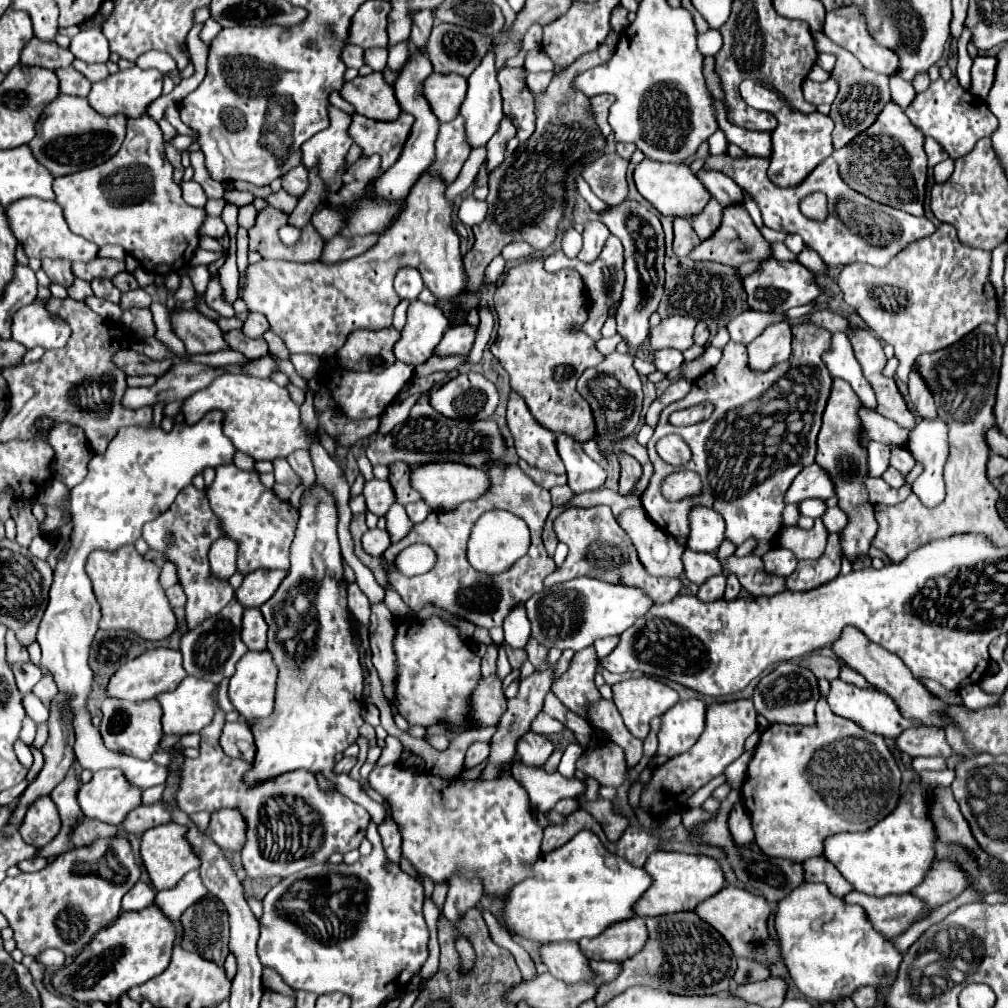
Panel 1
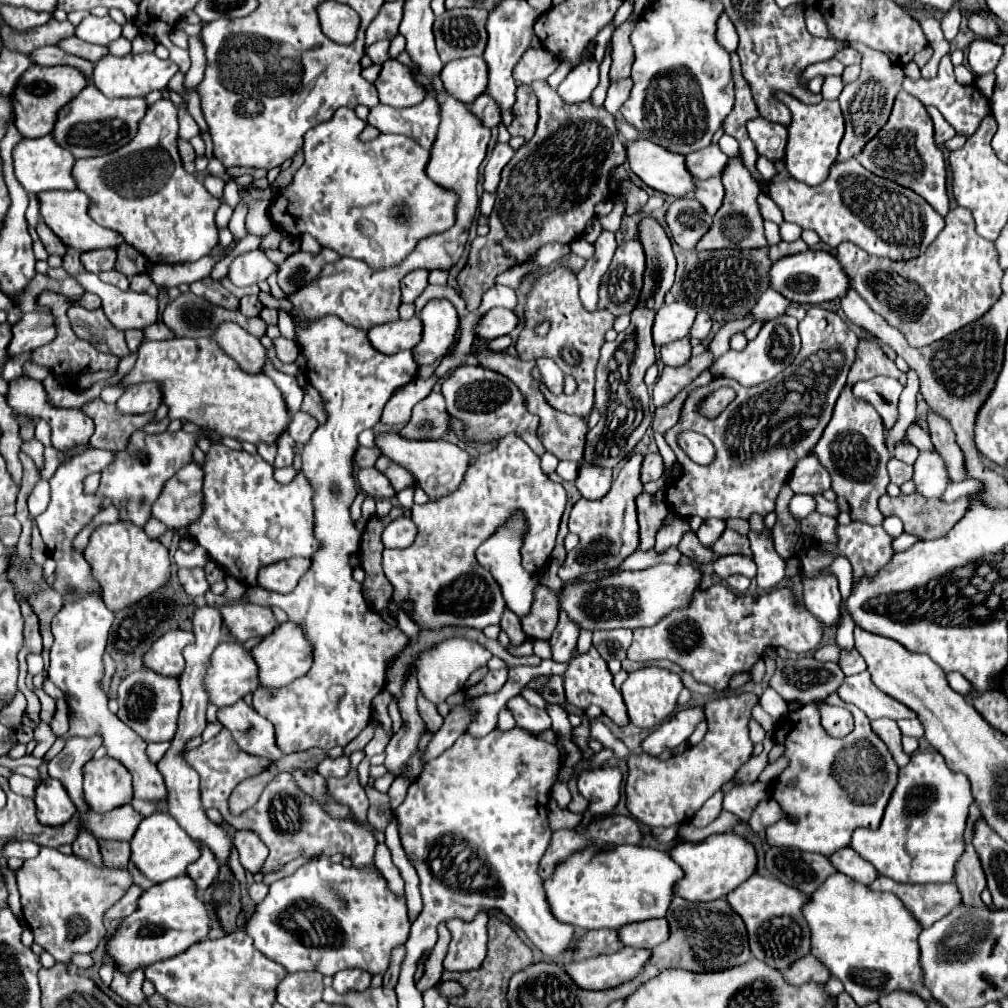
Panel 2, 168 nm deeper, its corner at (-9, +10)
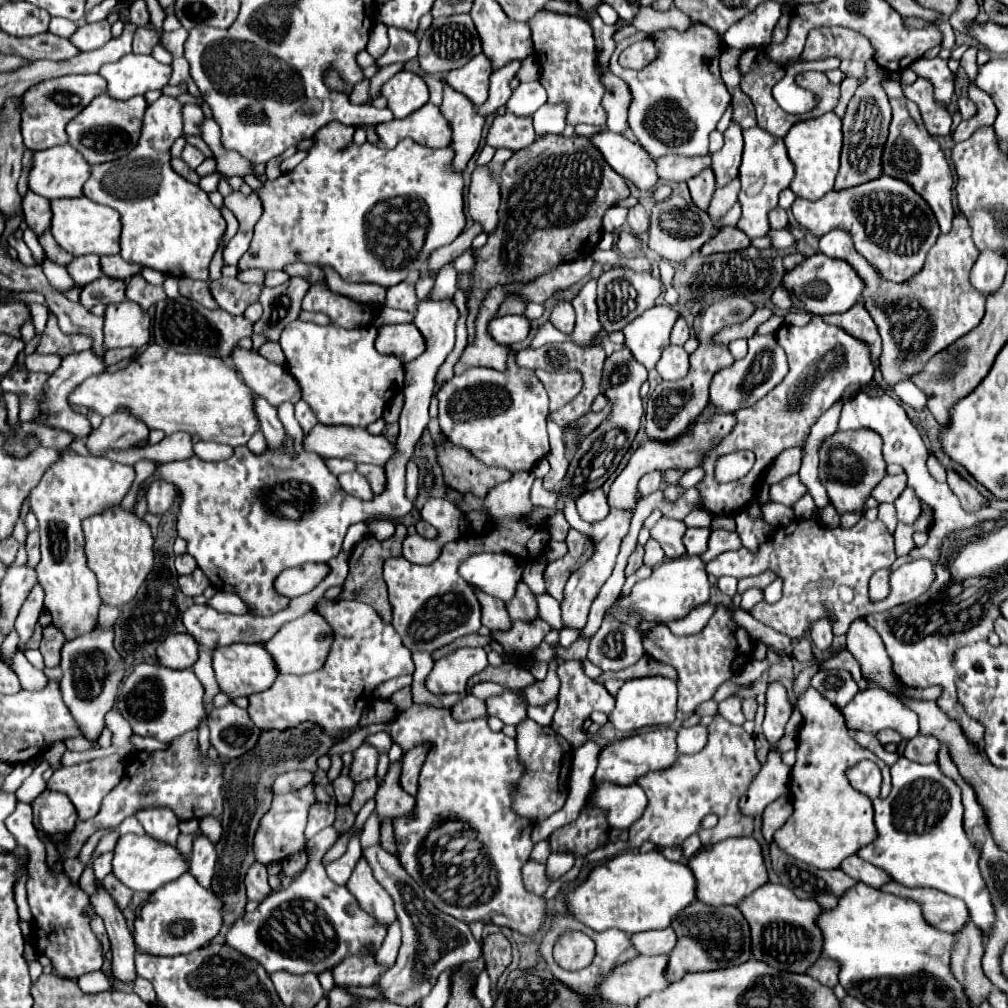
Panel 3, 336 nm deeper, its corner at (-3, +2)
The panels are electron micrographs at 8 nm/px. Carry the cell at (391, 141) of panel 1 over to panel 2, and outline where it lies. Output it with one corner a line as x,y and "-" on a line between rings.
427,96
421,104
403,110
377,104
371,108
367,122
383,134
403,134
429,150
439,128
439,104
433,96

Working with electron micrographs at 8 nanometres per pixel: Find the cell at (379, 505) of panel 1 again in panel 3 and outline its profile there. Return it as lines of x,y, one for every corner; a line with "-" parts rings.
359,472
341,474
341,476
339,476
339,486
341,486
347,494
351,494
351,496
355,496
355,498
361,498
361,500
369,500
369,498
373,496
367,480
365,480

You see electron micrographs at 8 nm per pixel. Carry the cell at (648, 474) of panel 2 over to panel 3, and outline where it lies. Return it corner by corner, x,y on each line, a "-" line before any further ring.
649,472
649,474
645,474
645,476
639,480
639,492
641,492
643,496
657,492
657,490
659,490
659,484
661,484
661,478
663,478
661,472

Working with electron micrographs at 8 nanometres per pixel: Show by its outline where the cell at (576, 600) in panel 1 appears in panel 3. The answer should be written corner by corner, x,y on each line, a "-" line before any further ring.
679,556
673,560
667,560
653,568
653,574
641,582
635,584
631,590
631,596
617,600
607,612
615,612
619,620
631,624
637,628
641,620
659,620
659,622
671,622
677,618
685,618
693,608
705,604
709,600
709,578
705,572
705,562
699,556

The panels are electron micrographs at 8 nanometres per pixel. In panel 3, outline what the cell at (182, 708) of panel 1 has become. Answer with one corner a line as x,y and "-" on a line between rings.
237,642
237,644
223,646
223,648
215,648
213,670
215,670
215,676
217,676
221,692
229,694
231,700
237,698
237,696
249,696
249,694
255,694
255,692
263,692
279,676
275,660
267,652
265,644
243,644
243,642

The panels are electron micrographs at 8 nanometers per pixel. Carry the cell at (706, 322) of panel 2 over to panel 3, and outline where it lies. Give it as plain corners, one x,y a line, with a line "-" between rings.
679,318
679,320
675,322
675,326
673,326
673,332
671,332
671,344
683,346
683,344
687,342
687,338
691,336
689,332
691,332
691,330
689,330
689,326
685,324
685,320

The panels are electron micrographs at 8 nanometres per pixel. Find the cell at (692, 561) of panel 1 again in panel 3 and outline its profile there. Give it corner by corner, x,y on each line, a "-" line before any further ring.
661,516
659,522
651,528
651,538
661,544
667,558
679,558
679,556
685,554
683,540
681,540
685,528
687,526
683,522

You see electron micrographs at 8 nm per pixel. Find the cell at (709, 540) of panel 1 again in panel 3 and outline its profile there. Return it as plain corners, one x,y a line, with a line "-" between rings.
687,528
683,536
683,544
687,548
689,556
701,556
707,550
707,540
709,540
709,528

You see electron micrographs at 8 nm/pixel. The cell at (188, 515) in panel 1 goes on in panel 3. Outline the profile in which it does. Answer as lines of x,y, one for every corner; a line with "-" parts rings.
163,480
151,482
147,490
147,502
149,502
149,512
153,514
167,512
175,502
175,486

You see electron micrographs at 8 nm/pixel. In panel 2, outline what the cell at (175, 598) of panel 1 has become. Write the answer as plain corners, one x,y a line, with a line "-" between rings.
179,568
179,582
189,596
203,596
209,590
203,568

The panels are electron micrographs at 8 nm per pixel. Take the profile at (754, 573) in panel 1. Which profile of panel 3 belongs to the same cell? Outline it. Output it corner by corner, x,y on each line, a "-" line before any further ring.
711,530
709,536
709,548
707,552
701,556
703,562
711,562
713,558
717,558
719,554
727,552
727,550
737,550
741,544
737,532
729,532
729,530

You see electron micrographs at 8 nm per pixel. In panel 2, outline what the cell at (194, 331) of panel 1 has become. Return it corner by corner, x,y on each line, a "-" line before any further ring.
221,322
213,334
213,340
227,356
237,360
241,368
245,368
247,372
261,372
267,354
253,334
245,332
233,322

